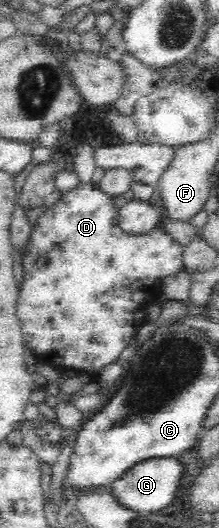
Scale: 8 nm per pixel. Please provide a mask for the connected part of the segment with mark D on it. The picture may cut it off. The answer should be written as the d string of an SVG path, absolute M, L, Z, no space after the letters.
M94 182L78 184L74 189L62 194L51 207L46 207L40 213L40 216L31 224L31 231L24 241L22 251L20 251L22 255L22 276L20 278L22 280L18 282L17 286L16 310L23 334L23 347L34 356L38 365L52 367L56 371L74 371L98 377L104 372L106 366L110 366L118 360L124 348L130 346L136 331L155 316L157 306L161 302L160 296L163 296L162 280L186 271L183 263L183 250L184 247L170 236L163 225L154 227L147 233L136 235L124 232L124 229L120 228L118 224L117 209L112 205L108 193L96 186Z

